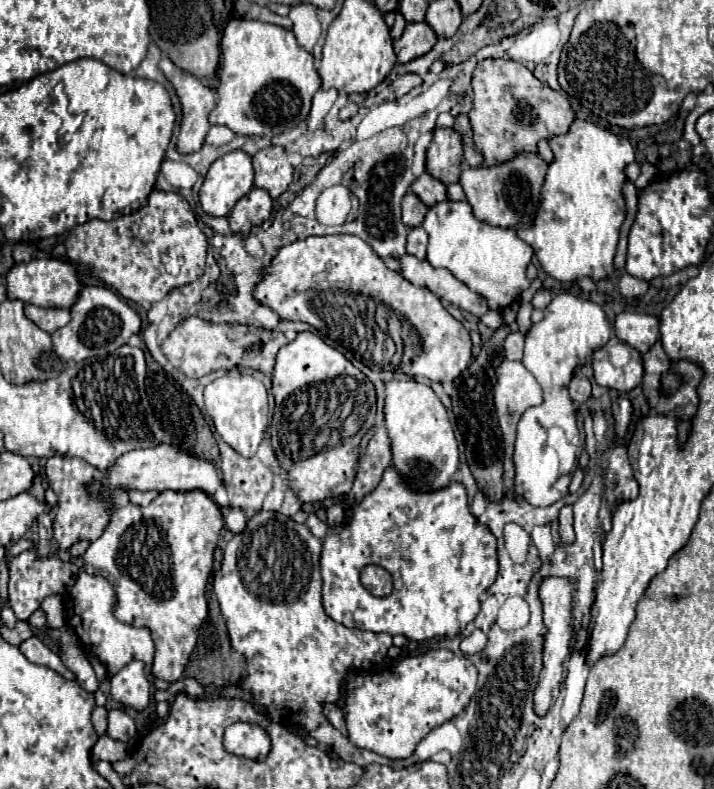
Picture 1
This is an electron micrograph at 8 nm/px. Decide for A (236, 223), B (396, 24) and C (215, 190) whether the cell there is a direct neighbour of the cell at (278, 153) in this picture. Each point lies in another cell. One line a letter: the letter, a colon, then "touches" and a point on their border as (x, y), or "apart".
A: touches (265, 190)
B: apart
C: touches (253, 171)

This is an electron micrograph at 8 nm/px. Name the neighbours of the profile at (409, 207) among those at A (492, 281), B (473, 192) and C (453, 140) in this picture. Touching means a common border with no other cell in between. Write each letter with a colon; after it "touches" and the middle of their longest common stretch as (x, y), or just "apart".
A: touches (425, 216)
B: apart
C: apart

